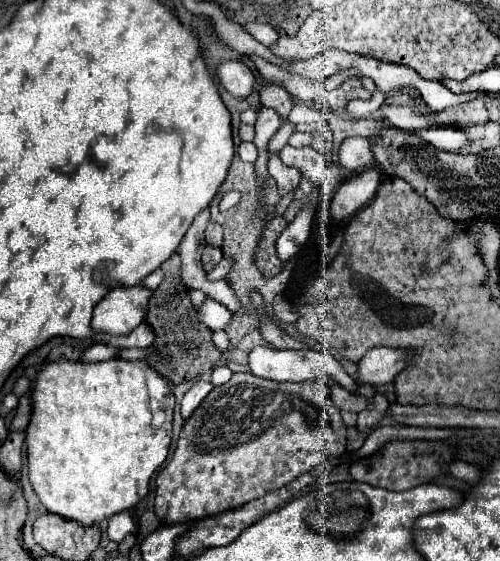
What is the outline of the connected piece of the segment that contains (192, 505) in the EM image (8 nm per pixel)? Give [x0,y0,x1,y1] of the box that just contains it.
[155,373,347,525]

